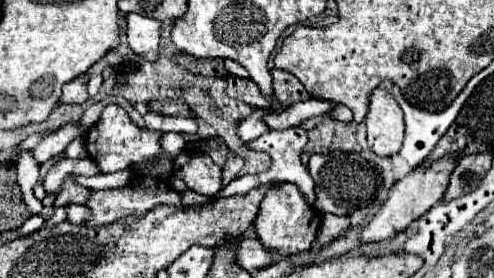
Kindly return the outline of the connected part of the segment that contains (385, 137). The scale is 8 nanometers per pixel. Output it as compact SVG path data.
M376 88L372 92L364 122L368 126L368 148L376 156L390 158L398 154L404 140L404 118L388 90Z

